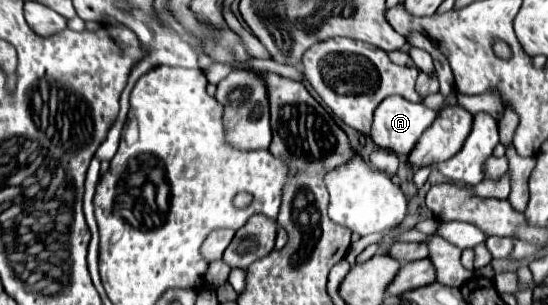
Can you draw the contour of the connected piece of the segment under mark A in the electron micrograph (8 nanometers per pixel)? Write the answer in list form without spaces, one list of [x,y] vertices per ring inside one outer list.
[[[388,97],[376,107],[370,137],[380,149],[408,155],[434,119],[436,111],[422,103],[410,103],[404,97]]]

